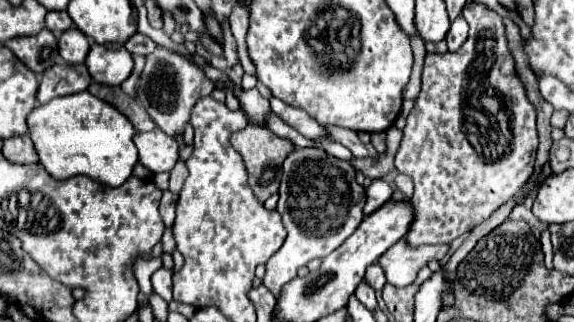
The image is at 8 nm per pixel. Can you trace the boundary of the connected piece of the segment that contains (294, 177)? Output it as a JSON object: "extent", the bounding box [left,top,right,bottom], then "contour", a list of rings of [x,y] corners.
{"extent":[263,148,365,296],"contour":[[[297,148],[283,164],[283,178],[279,188],[277,212],[283,218],[287,238],[279,252],[266,263],[263,286],[267,286],[275,296],[297,270],[313,258],[331,254],[363,220],[365,188],[355,182],[355,168],[339,158],[325,154],[319,148]]]}

